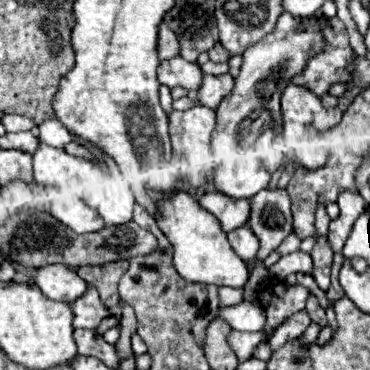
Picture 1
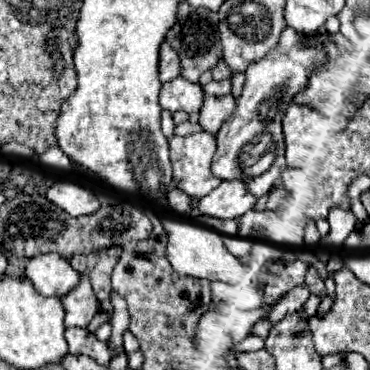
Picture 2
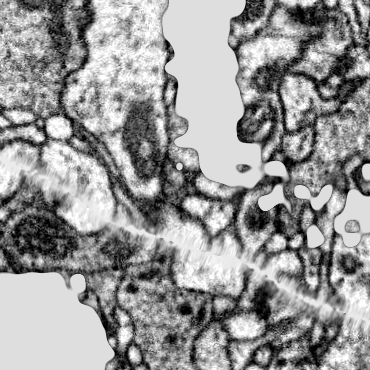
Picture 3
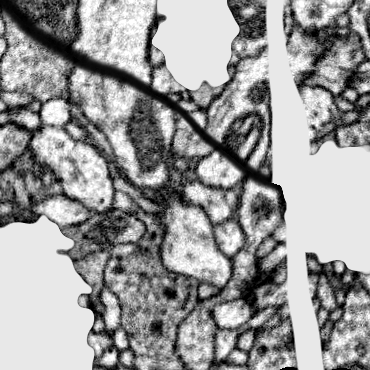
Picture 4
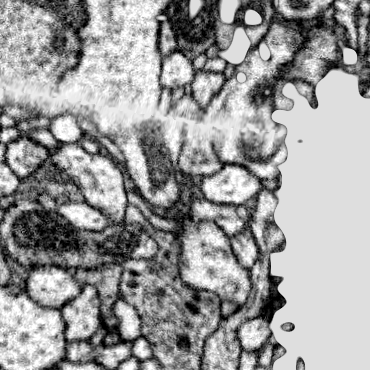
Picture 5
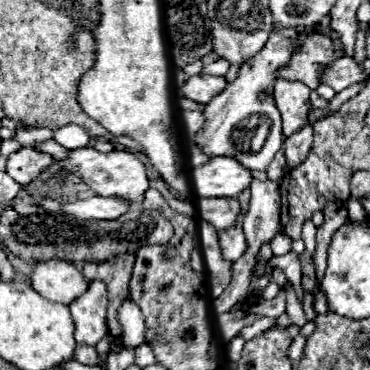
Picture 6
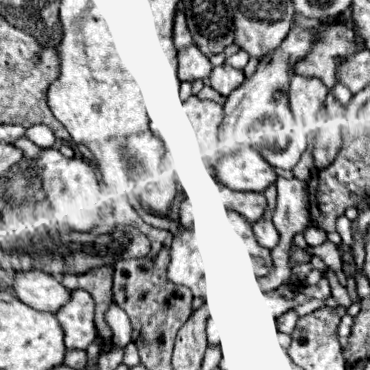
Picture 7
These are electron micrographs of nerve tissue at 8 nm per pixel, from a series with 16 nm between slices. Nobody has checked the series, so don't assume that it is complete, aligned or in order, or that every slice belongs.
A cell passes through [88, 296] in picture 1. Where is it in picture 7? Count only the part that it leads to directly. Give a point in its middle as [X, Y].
[78, 320]

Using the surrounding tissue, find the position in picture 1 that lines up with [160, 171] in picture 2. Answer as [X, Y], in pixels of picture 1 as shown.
[159, 144]

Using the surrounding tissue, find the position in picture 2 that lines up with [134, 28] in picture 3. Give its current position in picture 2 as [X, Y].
[118, 57]

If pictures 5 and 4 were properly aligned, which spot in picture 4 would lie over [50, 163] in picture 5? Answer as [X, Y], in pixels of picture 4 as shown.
[30, 150]

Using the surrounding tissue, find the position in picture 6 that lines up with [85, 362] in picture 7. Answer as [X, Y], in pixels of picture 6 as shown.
[94, 359]

